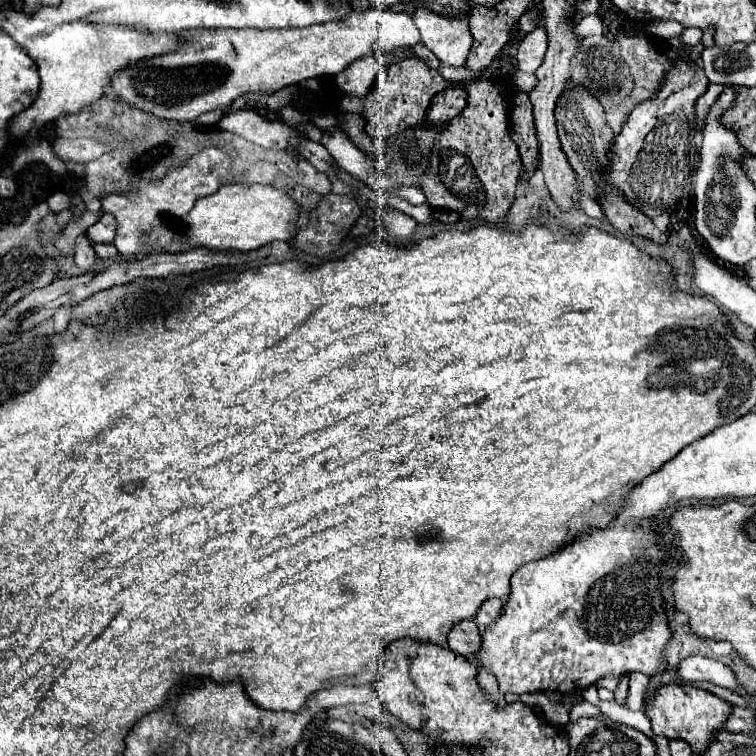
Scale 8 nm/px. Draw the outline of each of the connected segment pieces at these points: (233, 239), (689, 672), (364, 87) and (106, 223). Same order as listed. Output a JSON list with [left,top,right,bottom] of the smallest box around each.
[[183,184,299,250],[675,656,751,698],[335,54,381,96],[87,214,115,242]]

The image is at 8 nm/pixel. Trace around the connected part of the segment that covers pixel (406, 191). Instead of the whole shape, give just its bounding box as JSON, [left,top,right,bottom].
[397,186,425,204]

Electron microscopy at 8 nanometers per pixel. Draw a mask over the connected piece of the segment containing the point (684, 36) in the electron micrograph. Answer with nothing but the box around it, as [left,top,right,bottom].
[679,28,703,46]

